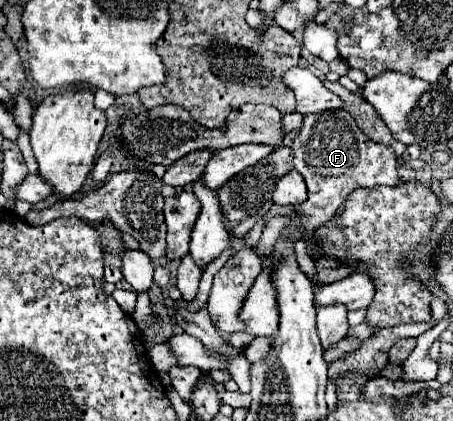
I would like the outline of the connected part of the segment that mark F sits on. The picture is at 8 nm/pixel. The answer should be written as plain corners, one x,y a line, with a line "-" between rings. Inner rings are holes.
332,110
322,114
308,114
304,118
302,130
296,134
292,142
294,150
294,168
302,174
308,186
308,200
296,206
296,212
302,216
304,238
310,244
312,232
322,226
328,218
336,214
346,196
362,186
398,186
402,178
398,178
398,158
388,146
374,144
356,124
354,118
346,110

